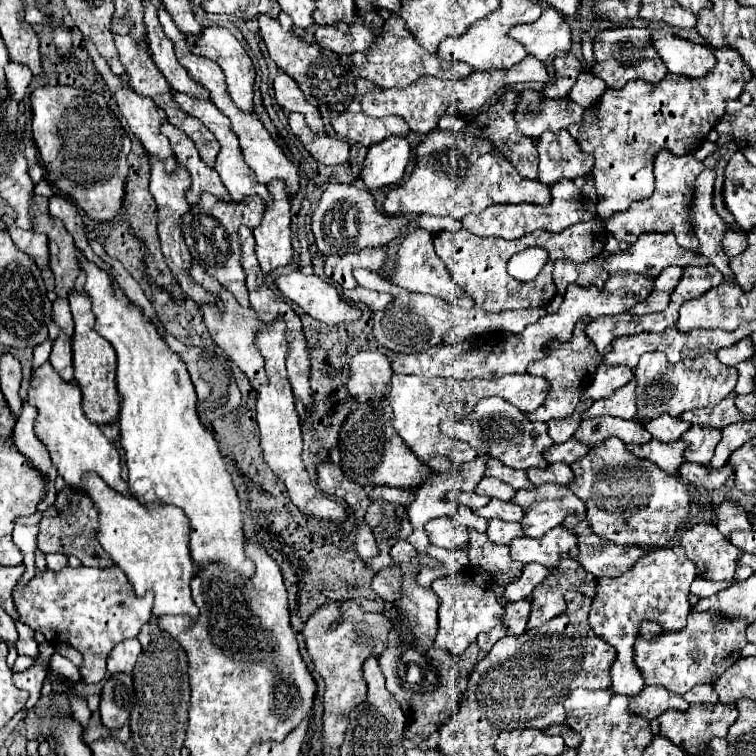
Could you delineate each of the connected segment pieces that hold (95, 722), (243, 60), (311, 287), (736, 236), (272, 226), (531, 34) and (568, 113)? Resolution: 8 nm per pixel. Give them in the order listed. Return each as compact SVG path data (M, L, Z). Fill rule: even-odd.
M93 712L91 718L89 718L89 726L87 726L85 732L83 732L83 740L85 740L85 742L95 742L95 740L99 740L99 738L107 738L109 734L111 734L111 730L101 724L99 712Z
M205 28L201 36L187 36L187 44L189 44L193 54L209 58L209 60L213 60L213 62L217 62L221 66L221 70L225 72L225 82L227 82L227 88L229 88L229 94L231 94L233 102L241 110L253 114L253 110L255 110L255 106L253 106L255 68L253 68L251 58L245 52L245 48L239 44L239 40L227 28Z
M301 270L281 274L275 280L277 288L311 318L323 324L341 324L361 318L361 310L343 302L335 286L323 282L319 276L305 276Z
M729 230L729 232L723 236L721 246L723 246L723 250L725 250L731 258L735 258L739 252L743 252L743 250L747 248L747 236L745 236L741 230Z
M271 182L267 188L273 196L273 204L265 208L261 226L253 230L257 240L255 252L263 272L271 272L279 266L287 266L293 262L291 212L289 198L285 194L285 184Z
M545 8L537 22L519 24L511 28L507 36L521 42L527 52L541 62L569 54L571 48L571 28L555 8Z
M525 90L517 100L517 130L529 138L539 138L545 130L563 130L579 122L581 106L569 102L567 98L551 100L541 92Z

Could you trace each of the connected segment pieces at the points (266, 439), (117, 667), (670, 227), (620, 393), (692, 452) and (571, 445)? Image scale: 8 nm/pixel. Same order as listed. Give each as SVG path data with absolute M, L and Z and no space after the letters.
M277 320L273 324L265 324L263 330L257 334L257 346L261 348L261 354L265 358L265 370L267 370L267 378L269 378L269 384L263 384L257 388L257 424L261 430L263 456L265 456L265 462L269 464L269 468L285 482L285 488L287 488L291 502L305 516L313 516L313 518L319 518L325 522L341 524L347 520L345 508L341 504L337 504L335 500L331 500L329 496L325 496L315 486L311 486L311 478L309 478L305 464L301 460L303 438L301 438L299 416L295 410L293 390L291 390L289 378L287 378L287 368L285 368L287 336L283 334L283 330L285 330L283 320Z
M127 638L123 642L119 642L109 658L107 658L107 670L109 674L115 674L115 672L125 672L129 674L137 662L137 656L141 654L141 644L137 638Z
M661 150L655 156L655 192L651 198L633 202L629 210L615 214L609 222L605 222L607 232L611 233L617 240L622 240L628 244L633 244L638 237L647 232L681 232L685 234L685 246L697 252L697 238L693 234L691 226L691 198L693 198L693 186L695 178L703 170L703 162L697 160L693 154L683 154L675 156L669 150Z
M635 380L627 382L627 386L621 386L619 390L615 390L615 394L611 394L611 398L601 398L597 402L593 402L593 406L589 410L585 410L581 414L581 418L599 418L599 416L617 416L623 420L633 420L637 406L635 406Z
M691 426L681 438L689 442L689 450L685 452L689 462L709 464L715 454L715 446L721 440L721 430L703 430L703 426Z
M569 438L563 444L555 444L545 452L547 462L563 462L563 464L573 464L575 460L583 458L587 454L587 450L591 450L591 446L579 442L577 438Z

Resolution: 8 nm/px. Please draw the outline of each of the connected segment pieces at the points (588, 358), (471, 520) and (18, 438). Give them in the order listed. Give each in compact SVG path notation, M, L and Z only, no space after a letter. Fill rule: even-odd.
M583 320L579 326L575 326L573 340L569 344L551 346L549 352L547 352L547 358L541 358L541 360L529 364L527 372L543 376L551 384L547 402L541 406L541 410L535 410L535 412L527 414L529 420L547 422L551 418L567 418L567 416L573 414L575 406L579 404L579 400L583 396L583 390L587 390L587 386L591 384L591 378L595 376L597 366L603 362L603 356L595 350L595 346L591 346L591 340L585 334L587 324L589 324L589 320Z
M459 504L457 514L455 514L455 520L457 520L457 524L463 524L463 526L473 528L477 532L485 532L487 530L487 520L481 518L481 516L477 516L471 508L467 508L463 504Z
M23 404L23 410L17 418L15 424L15 432L13 432L13 440L15 446L33 462L35 468L39 468L51 482L57 478L57 470L51 462L49 450L47 446L35 436L33 432L33 420L35 420L35 408L31 404Z

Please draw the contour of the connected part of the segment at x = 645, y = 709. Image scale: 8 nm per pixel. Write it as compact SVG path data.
M645 686L641 694L637 694L629 700L629 710L633 714L647 716L649 720L657 718L659 714L663 714L669 708L687 710L689 704L683 698L673 696L667 690L663 690L663 686Z

